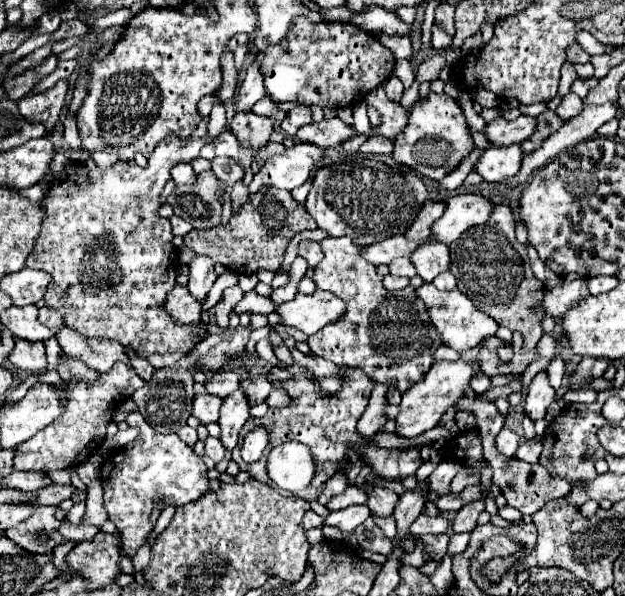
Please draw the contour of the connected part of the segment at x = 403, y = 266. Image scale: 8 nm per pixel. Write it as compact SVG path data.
M402 257L402 259L394 259L390 265L390 273L392 275L406 275L406 277L416 277L416 271L414 271L414 263L410 263L408 257Z

